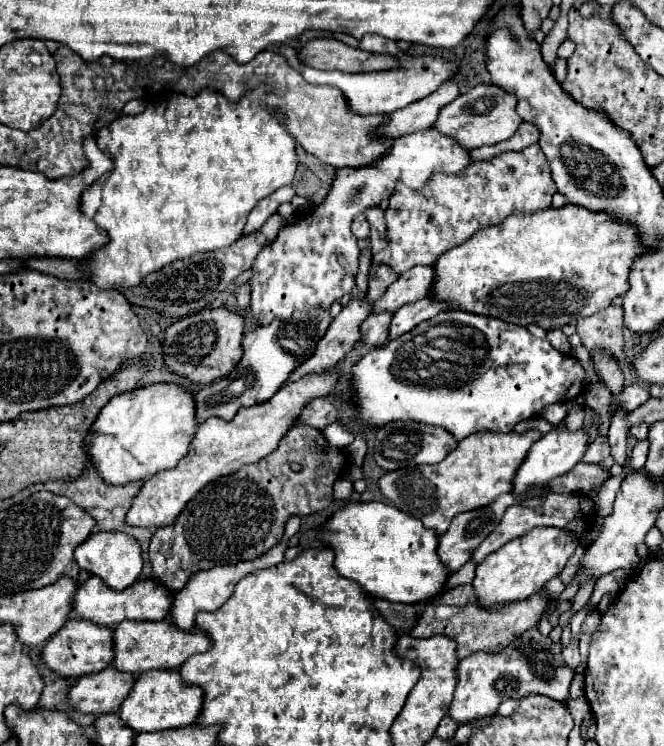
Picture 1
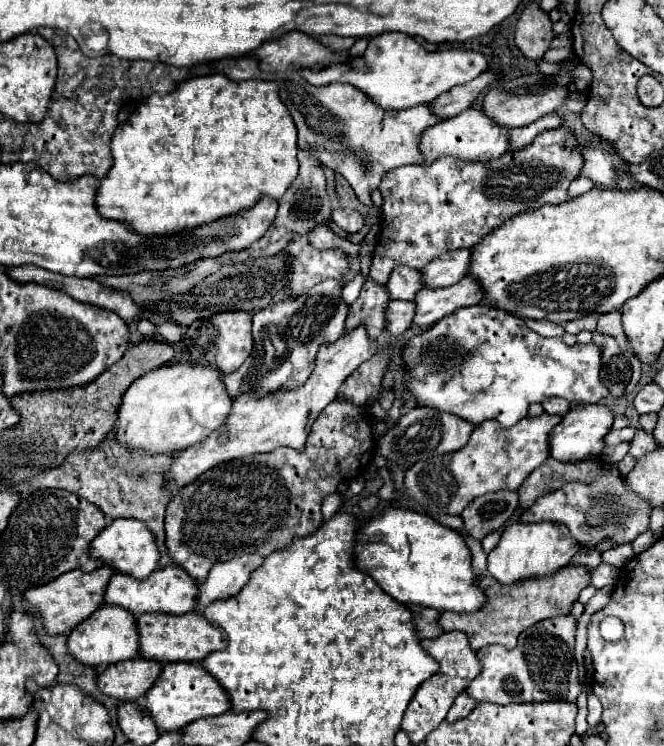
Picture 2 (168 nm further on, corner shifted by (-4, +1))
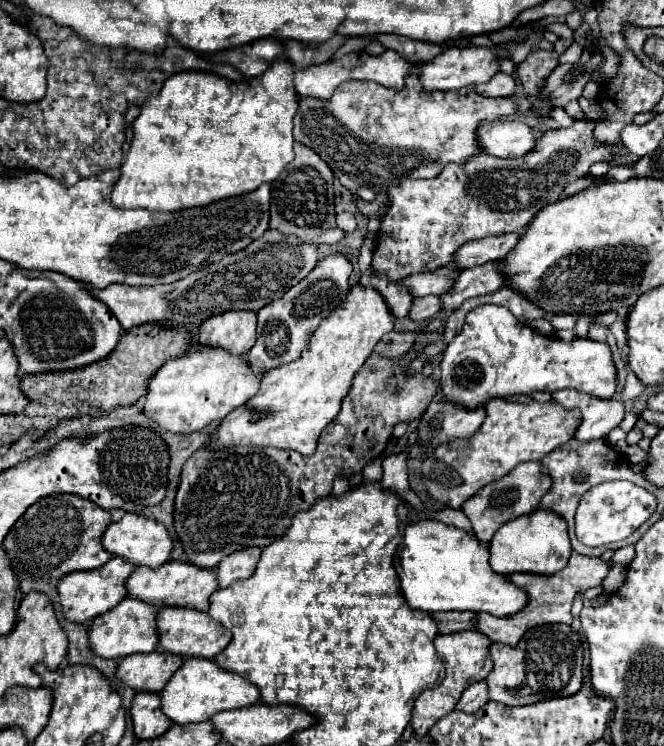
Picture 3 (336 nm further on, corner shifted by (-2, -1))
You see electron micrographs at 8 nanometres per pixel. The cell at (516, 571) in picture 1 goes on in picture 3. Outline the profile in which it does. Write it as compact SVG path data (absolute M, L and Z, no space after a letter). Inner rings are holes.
M540 509L532 511L530 515L522 515L522 519L504 523L490 541L490 567L498 575L556 573L566 567L570 555L572 555L572 545L566 521L550 511L540 511Z

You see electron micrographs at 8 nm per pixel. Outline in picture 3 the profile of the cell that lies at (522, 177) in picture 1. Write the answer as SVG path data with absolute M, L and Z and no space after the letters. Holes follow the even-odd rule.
M576 121L568 129L548 129L538 137L532 151L518 159L498 159L486 153L472 155L462 165L446 165L434 179L408 179L388 189L388 213L378 231L378 243L372 257L374 273L386 273L390 281L398 281L412 273L426 273L450 263L450 255L466 243L490 235L520 233L544 203L556 203L564 197L564 187L584 177L596 161L610 161L612 149L598 143L590 131L590 121Z

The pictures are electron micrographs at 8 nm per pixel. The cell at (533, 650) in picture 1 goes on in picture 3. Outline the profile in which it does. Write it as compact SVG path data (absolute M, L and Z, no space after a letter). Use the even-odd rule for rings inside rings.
M538 625L526 631L516 647L494 643L490 645L490 659L494 663L494 669L486 677L488 697L492 701L506 703L508 707L532 705L556 697L570 697L582 687L584 651L570 625Z

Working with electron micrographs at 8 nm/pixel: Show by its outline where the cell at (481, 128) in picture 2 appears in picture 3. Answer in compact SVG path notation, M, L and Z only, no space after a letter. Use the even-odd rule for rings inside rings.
M512 119L480 123L476 139L480 149L494 157L522 157L534 147L532 129L526 123Z

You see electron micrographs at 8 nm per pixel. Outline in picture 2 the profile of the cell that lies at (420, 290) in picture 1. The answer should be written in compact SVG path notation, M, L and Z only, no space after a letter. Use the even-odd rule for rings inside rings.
M460 249L460 251L444 253L442 259L428 263L422 269L424 285L436 289L436 287L450 287L458 283L468 273L470 255L472 255L472 249Z

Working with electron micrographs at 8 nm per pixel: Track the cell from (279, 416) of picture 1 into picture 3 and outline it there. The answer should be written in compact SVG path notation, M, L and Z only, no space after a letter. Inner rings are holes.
M352 285L350 295L346 297L346 303L338 311L334 311L334 315L330 315L330 319L324 319L320 323L318 331L314 331L306 355L302 355L294 363L268 371L262 377L260 391L252 399L248 399L246 405L232 411L210 433L210 439L206 443L210 447L218 447L218 449L236 447L236 445L256 445L256 447L260 445L260 447L276 447L276 449L284 449L284 451L298 451L304 457L314 455L318 437L324 431L324 427L338 415L340 403L346 397L346 393L350 391L354 373L364 365L364 361L370 357L374 345L382 339L382 335L390 333L392 327L394 327L394 319L388 311L386 303L382 303L382 295L378 295L378 291L374 291L374 289L364 289L364 287Z

